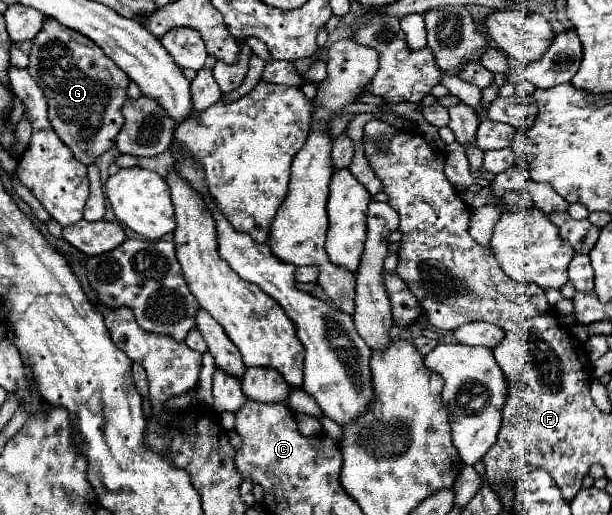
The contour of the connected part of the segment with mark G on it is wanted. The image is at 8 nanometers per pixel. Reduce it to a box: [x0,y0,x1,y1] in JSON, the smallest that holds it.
[29,19,127,167]

